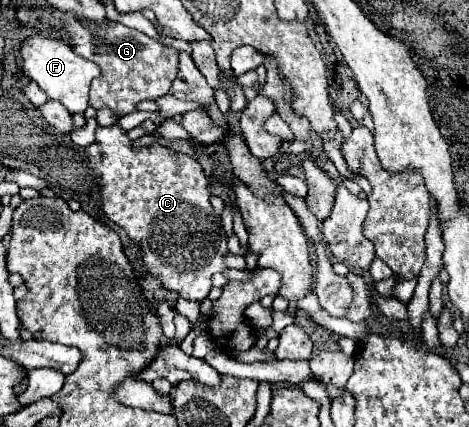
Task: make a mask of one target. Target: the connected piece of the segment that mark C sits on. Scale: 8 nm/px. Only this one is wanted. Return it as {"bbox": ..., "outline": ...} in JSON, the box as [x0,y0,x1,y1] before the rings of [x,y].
{"bbox":[86,126,246,302],"outline":[[[118,126],[98,128],[96,140],[86,148],[86,152],[92,168],[100,176],[104,214],[112,222],[120,224],[128,232],[128,236],[140,246],[142,260],[148,266],[148,272],[162,278],[162,284],[168,290],[178,292],[186,300],[202,302],[208,297],[212,288],[212,280],[210,280],[212,274],[224,272],[226,268],[238,268],[238,270],[246,268],[244,256],[234,256],[226,248],[226,234],[222,222],[214,214],[210,204],[208,180],[194,158],[186,154],[178,154],[162,144],[152,144],[142,150],[130,150],[130,138],[126,136],[126,130]]]}

